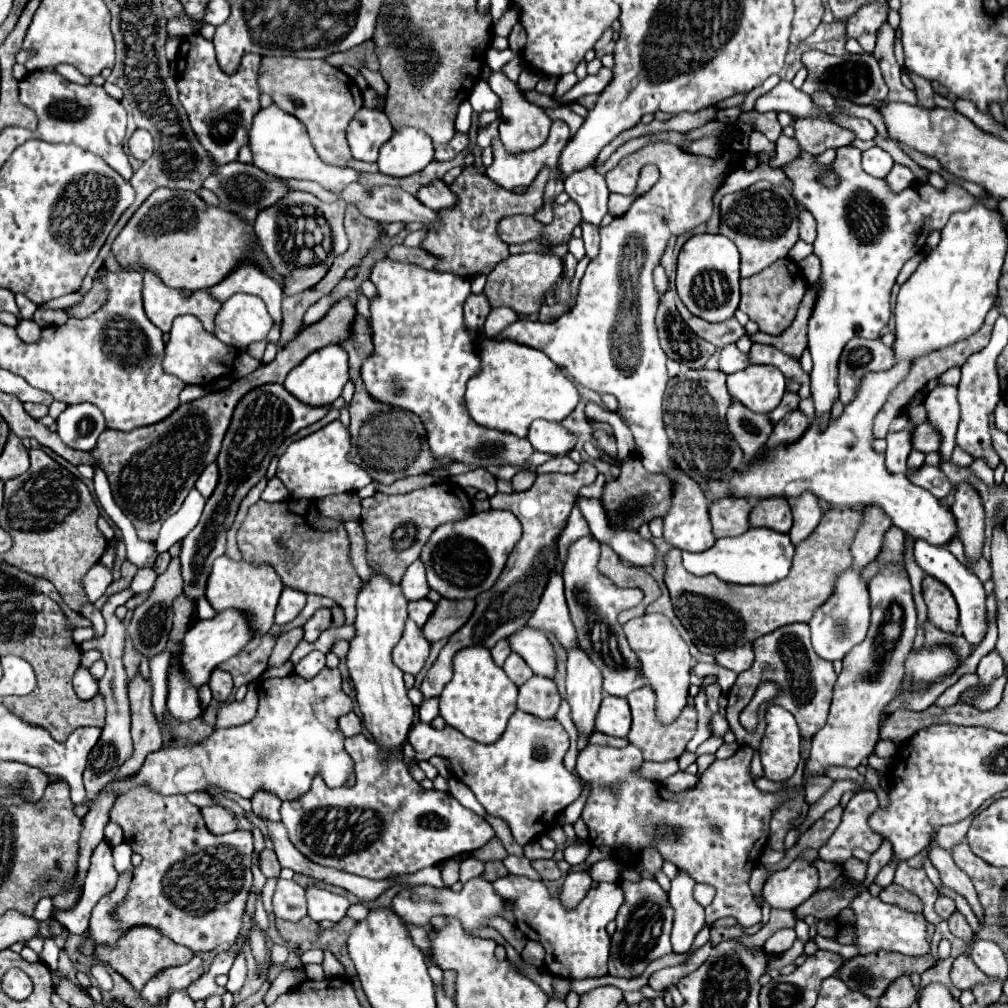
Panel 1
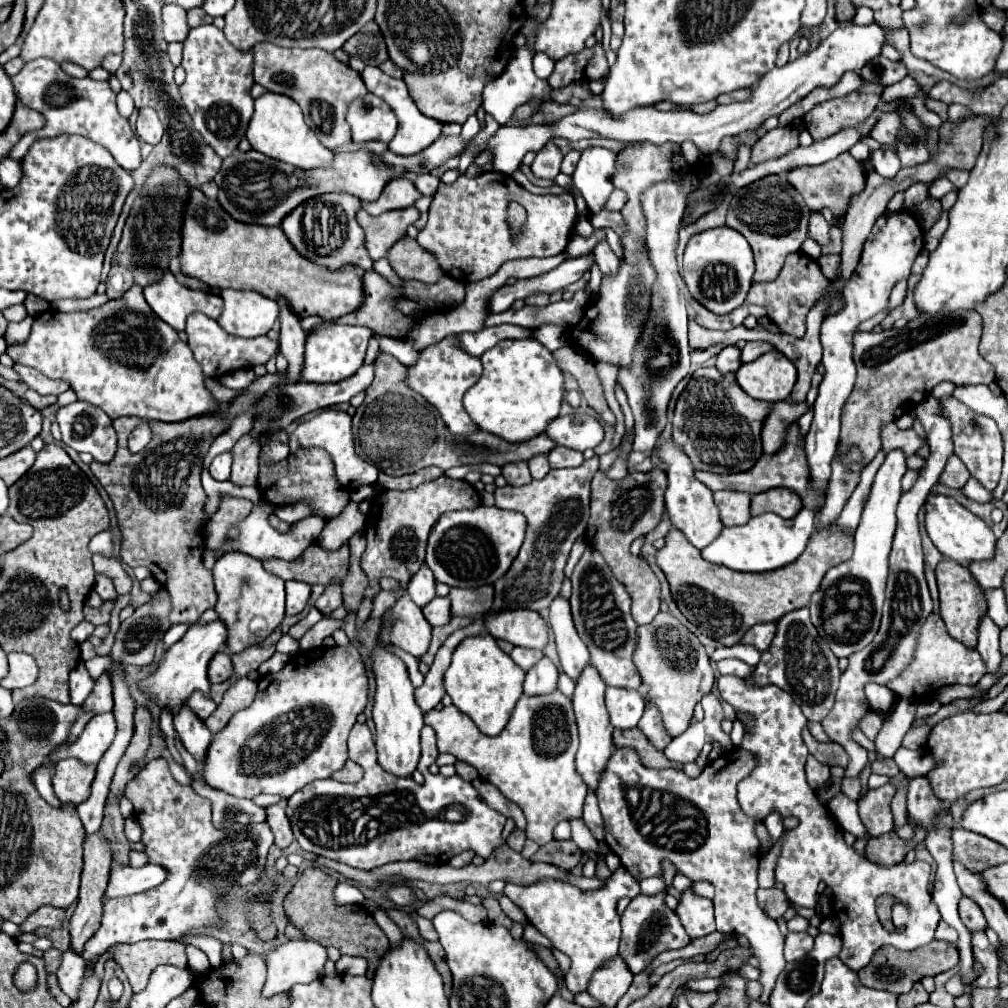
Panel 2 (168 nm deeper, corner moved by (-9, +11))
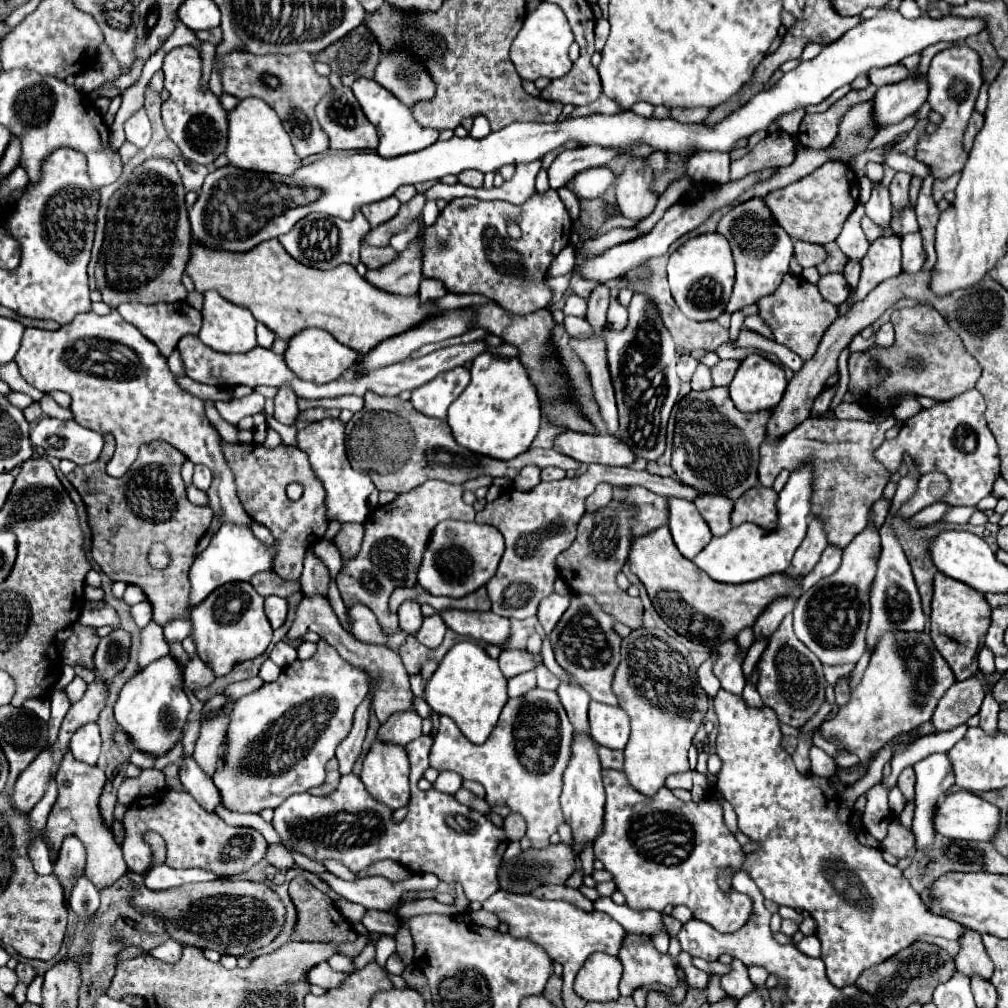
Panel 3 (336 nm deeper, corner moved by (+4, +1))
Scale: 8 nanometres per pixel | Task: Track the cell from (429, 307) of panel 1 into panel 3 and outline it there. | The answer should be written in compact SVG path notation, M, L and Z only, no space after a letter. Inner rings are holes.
M455 367L451 371L445 371L443 375L437 375L423 387L415 389L411 395L411 403L419 413L427 417L445 419L449 405L463 393L467 385L469 385L469 369Z

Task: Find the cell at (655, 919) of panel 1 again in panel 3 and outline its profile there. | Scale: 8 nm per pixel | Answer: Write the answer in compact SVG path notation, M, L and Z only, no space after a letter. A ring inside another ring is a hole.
M627 935L619 961L623 963L623 977L619 983L621 995L633 995L635 989L647 985L677 987L677 975L669 953L659 953L649 937Z

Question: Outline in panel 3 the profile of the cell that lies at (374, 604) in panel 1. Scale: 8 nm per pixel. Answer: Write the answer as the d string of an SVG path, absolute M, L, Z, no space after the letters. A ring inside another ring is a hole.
M375 741L363 761L361 781L369 795L397 811L409 803L409 759L403 747Z

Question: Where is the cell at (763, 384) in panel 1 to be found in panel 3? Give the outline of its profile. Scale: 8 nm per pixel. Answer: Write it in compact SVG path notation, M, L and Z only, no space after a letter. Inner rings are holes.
M753 353L741 361L729 391L739 411L761 411L777 407L785 387L783 367Z

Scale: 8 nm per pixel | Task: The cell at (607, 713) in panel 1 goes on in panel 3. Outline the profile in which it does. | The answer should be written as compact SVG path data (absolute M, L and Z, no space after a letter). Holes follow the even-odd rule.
M591 701L589 725L595 743L609 749L625 749L629 739L629 723L623 709L607 707L603 703Z

